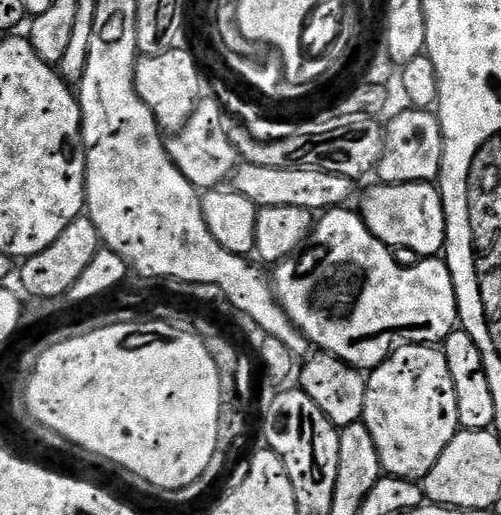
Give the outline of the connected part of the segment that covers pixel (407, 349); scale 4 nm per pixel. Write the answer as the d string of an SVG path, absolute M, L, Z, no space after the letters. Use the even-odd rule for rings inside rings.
M405 345L395 349L394 354L387 361L380 363L375 369L369 370L366 377L366 398L361 422L368 427L368 431L372 431L372 439L376 443L376 451L380 455L383 474L421 482L422 478L428 475L428 471L432 471L432 467L436 467L436 459L440 459L440 455L444 455L444 447L448 447L448 443L452 443L452 439L460 432L456 415L456 386L452 383L452 371L448 371L448 359L445 352L433 345Z

